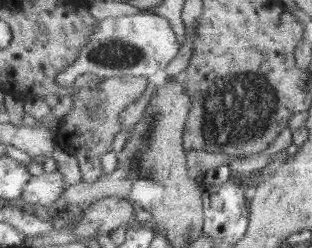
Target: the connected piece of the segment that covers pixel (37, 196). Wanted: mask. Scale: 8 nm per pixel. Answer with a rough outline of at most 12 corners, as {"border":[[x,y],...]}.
{"border":[[55,170],[33,176],[21,201],[57,210],[67,184]]}

